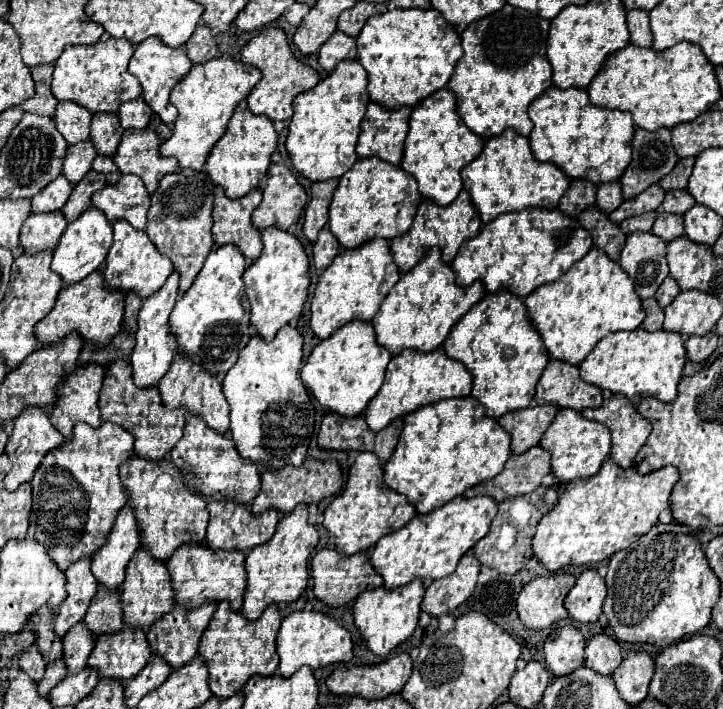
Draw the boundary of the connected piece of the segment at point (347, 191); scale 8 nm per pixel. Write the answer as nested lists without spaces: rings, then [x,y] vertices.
[[[377,156],[359,158],[351,170],[339,178],[329,208],[329,230],[345,248],[357,248],[375,236],[391,240],[411,228],[419,202],[421,194],[417,190],[417,180],[401,166],[393,166]]]

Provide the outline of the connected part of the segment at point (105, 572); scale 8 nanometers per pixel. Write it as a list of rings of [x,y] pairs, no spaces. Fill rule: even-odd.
[[[121,508],[113,532],[109,532],[109,540],[105,540],[105,548],[93,556],[93,574],[107,588],[117,588],[125,580],[125,568],[137,550],[137,520],[133,520],[133,512],[129,508]]]

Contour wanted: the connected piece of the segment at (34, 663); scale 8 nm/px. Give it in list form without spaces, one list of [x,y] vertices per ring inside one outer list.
[[[33,644],[33,646],[29,646],[29,648],[19,656],[19,666],[21,666],[33,680],[39,682],[39,680],[43,678],[43,674],[45,674],[47,660],[41,658],[37,644]]]

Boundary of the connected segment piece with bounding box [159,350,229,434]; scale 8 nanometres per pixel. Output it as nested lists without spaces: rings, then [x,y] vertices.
[[[181,350],[175,352],[171,368],[159,380],[159,392],[161,392],[163,404],[167,408],[183,406],[183,408],[187,408],[193,414],[199,414],[217,432],[225,434],[229,430],[229,404],[227,404],[227,400],[223,396],[221,382],[217,380],[215,374],[207,372],[205,368],[201,368],[201,364],[191,360],[185,352],[181,352]]]

